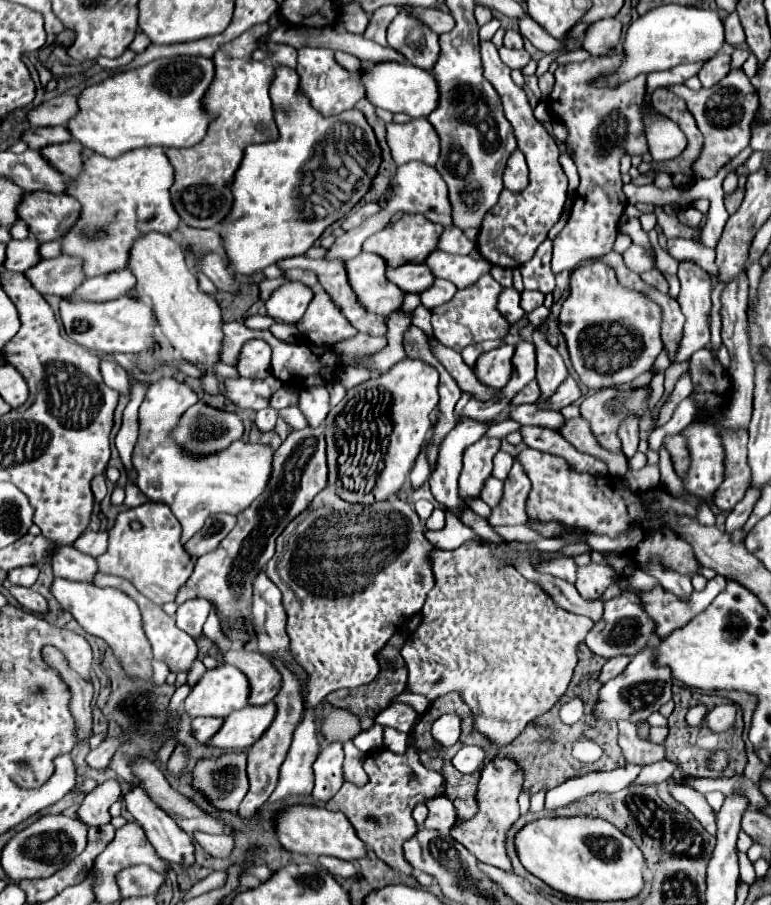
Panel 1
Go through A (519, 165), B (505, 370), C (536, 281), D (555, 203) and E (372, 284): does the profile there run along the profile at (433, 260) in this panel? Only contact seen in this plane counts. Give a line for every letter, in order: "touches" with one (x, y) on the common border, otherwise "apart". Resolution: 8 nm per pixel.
A: apart
B: apart
C: apart
D: touches (487, 260)
E: apart

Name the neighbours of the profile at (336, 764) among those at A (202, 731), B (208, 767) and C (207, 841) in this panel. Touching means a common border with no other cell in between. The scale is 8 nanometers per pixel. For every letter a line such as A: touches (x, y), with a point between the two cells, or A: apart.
A: apart
B: apart
C: apart

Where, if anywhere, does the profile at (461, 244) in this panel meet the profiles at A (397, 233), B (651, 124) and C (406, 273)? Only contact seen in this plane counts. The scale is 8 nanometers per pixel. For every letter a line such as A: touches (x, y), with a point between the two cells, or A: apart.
A: touches (438, 238)
B: apart
C: apart

